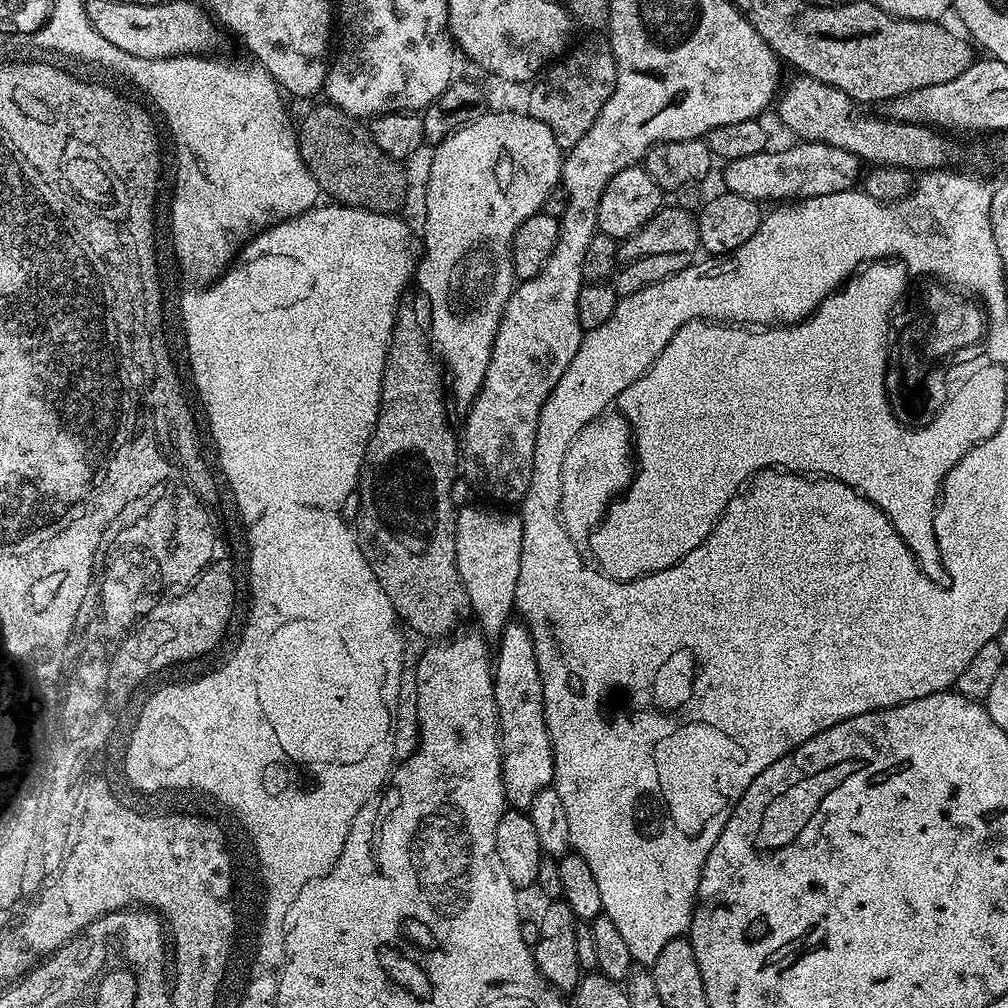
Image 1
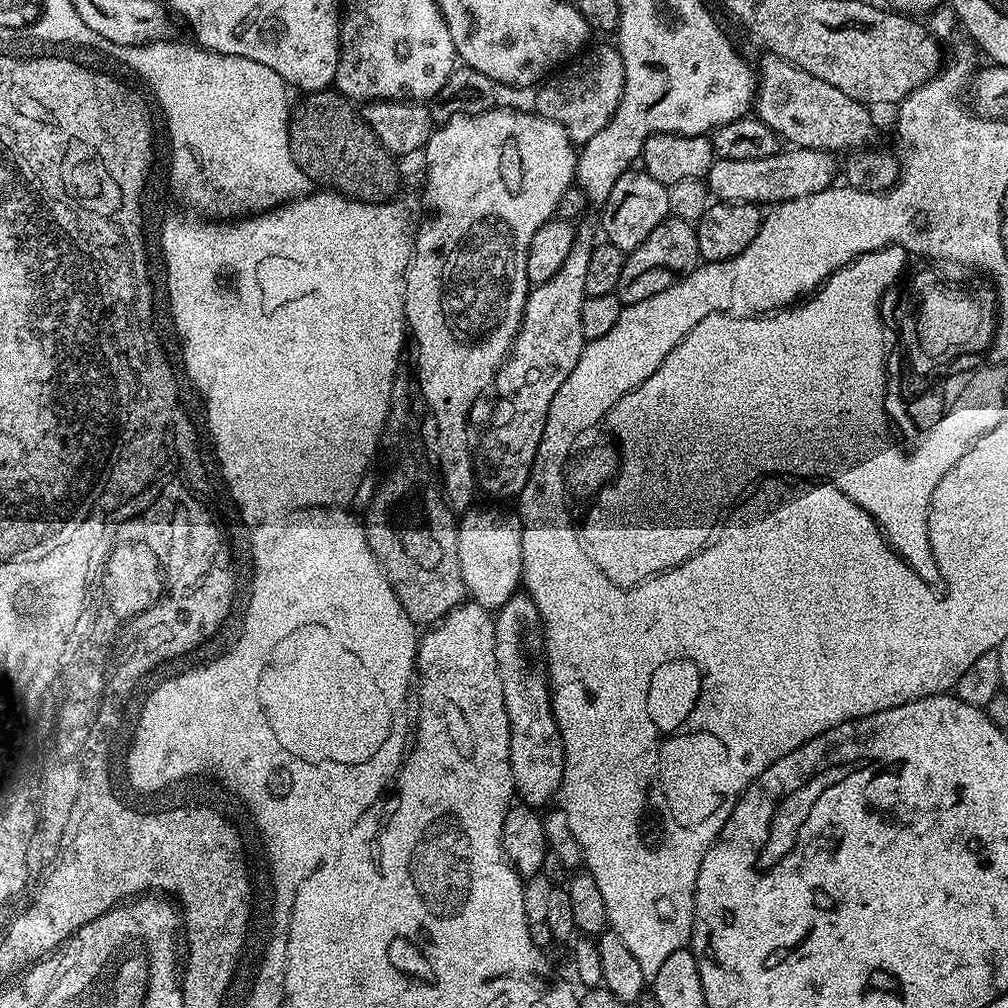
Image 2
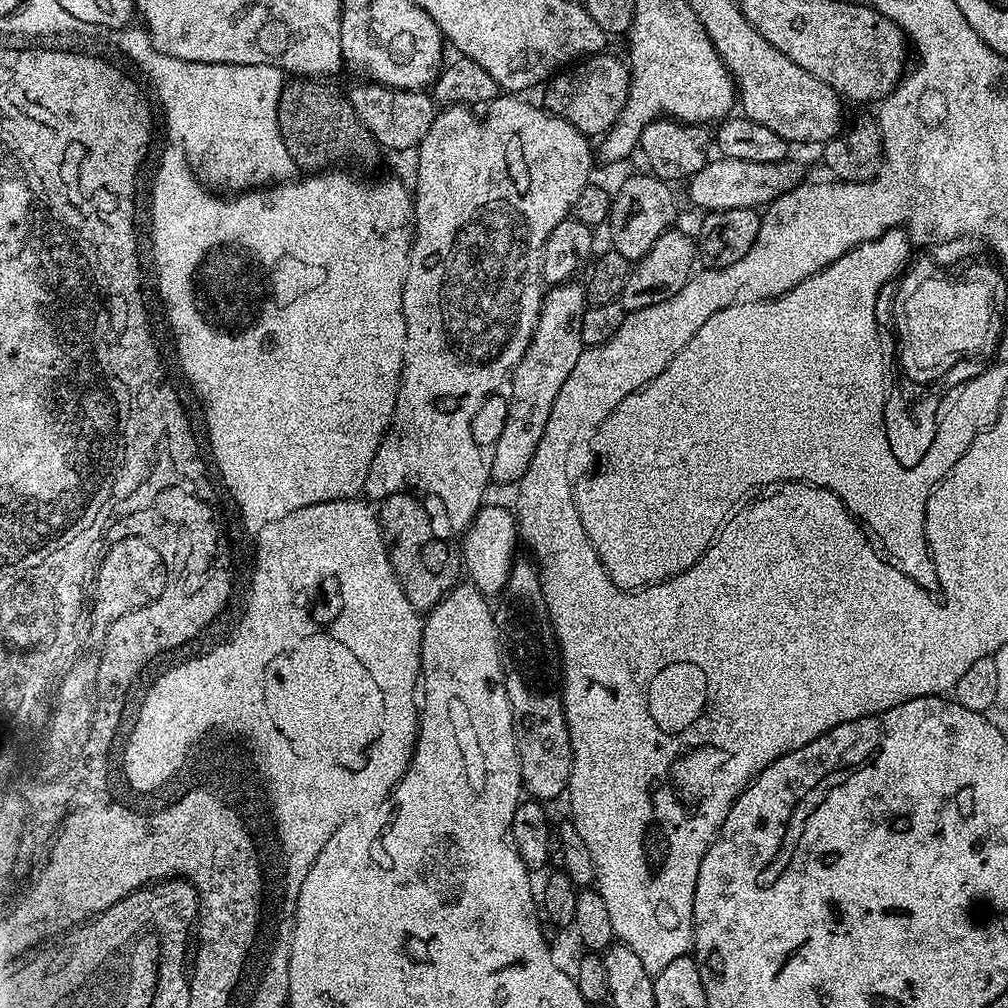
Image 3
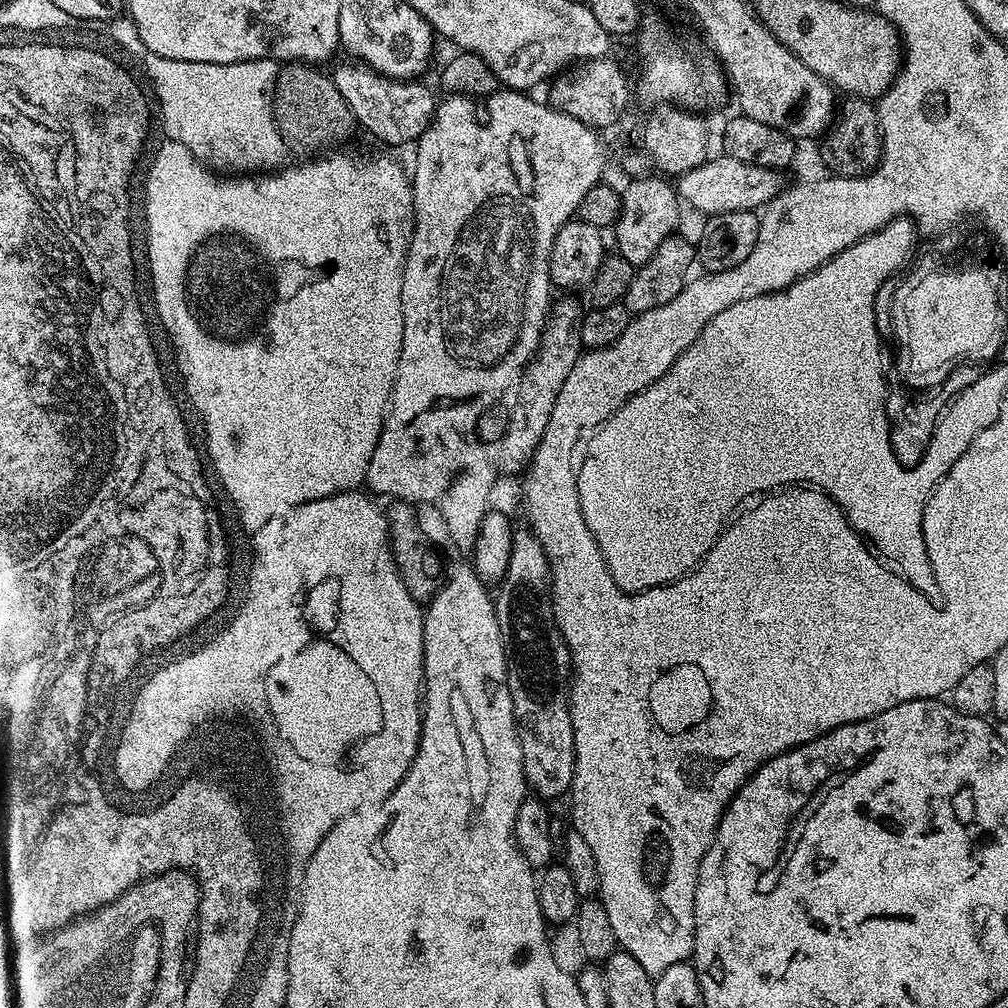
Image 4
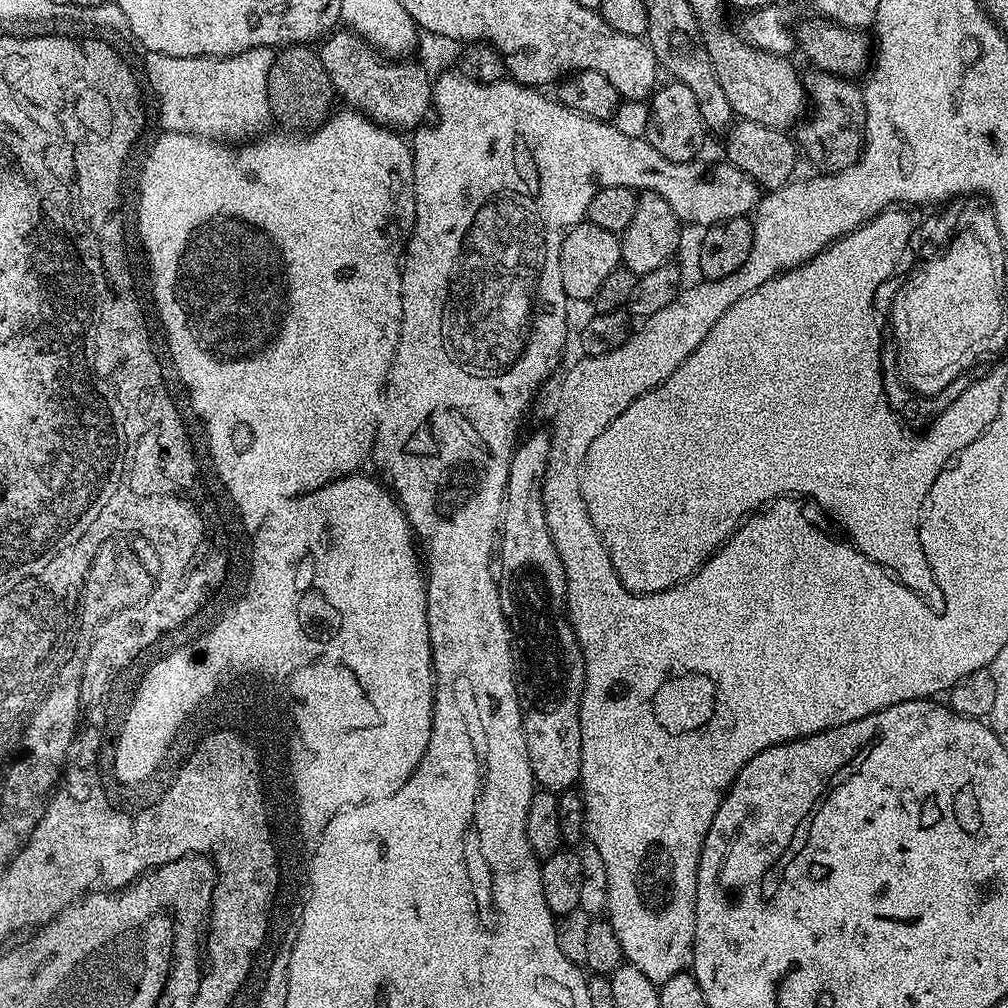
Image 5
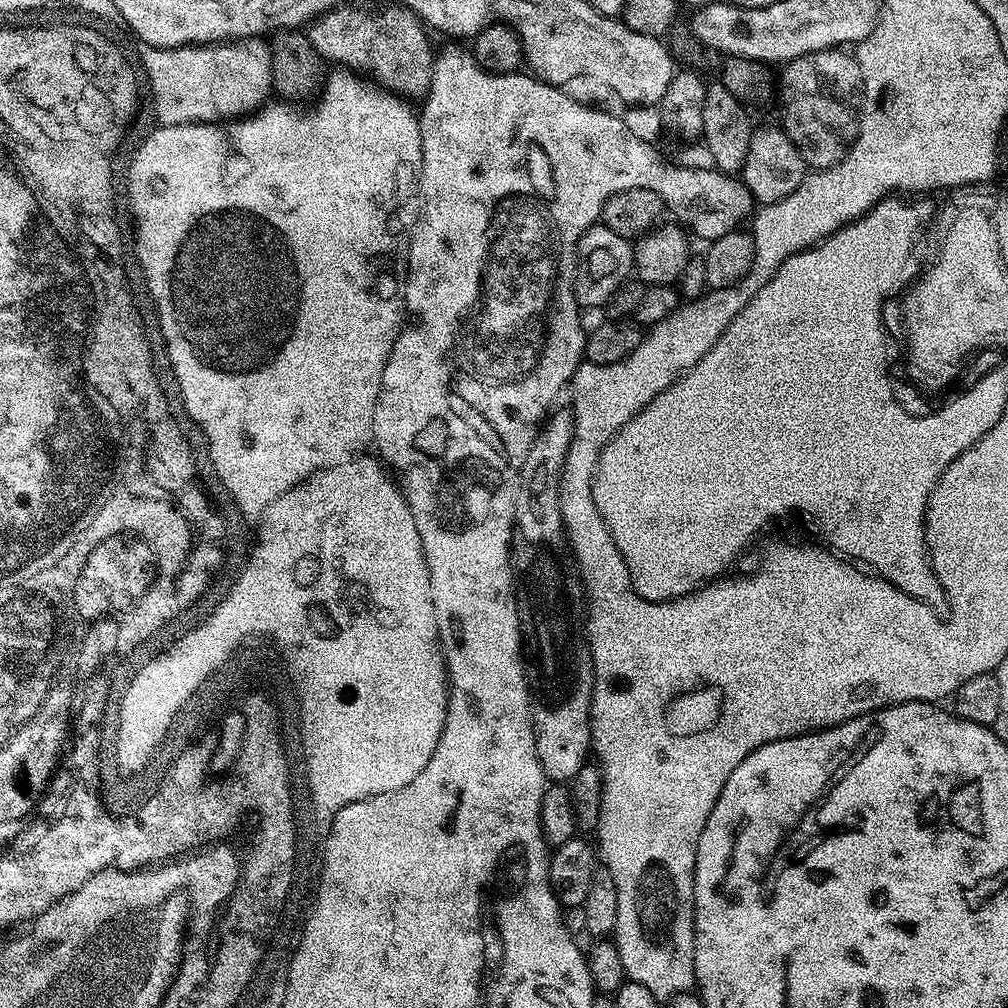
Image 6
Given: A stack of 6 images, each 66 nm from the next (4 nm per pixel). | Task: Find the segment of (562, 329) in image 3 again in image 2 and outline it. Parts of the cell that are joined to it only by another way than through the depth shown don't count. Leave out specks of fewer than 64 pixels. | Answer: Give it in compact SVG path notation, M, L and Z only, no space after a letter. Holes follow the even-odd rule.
M577 227L574 246L570 254L566 254L566 262L562 262L558 274L529 291L512 350L496 372L494 392L500 395L500 405L496 408L492 429L480 444L480 452L478 448L478 463L475 465L481 493L516 498L522 486L526 486L526 478L530 478L550 402L554 402L558 386L570 378L570 370L578 366L578 358L586 343L582 330L582 302L586 298L586 269L590 267L593 247L591 230Z

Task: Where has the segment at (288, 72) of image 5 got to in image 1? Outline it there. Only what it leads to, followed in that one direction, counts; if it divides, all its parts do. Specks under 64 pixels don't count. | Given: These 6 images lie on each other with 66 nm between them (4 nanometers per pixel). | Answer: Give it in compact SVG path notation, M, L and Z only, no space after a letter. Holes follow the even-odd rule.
M321 102L317 108L312 108L304 116L304 121L298 127L296 144L300 148L300 157L310 170L314 182L318 182L321 193L337 204L343 204L350 208L365 208L378 214L396 214L401 210L404 199L408 196L408 180L404 177L405 165L401 161L390 158L386 150L378 146L372 137L372 129L367 123L361 122L357 117L347 116L334 104Z

